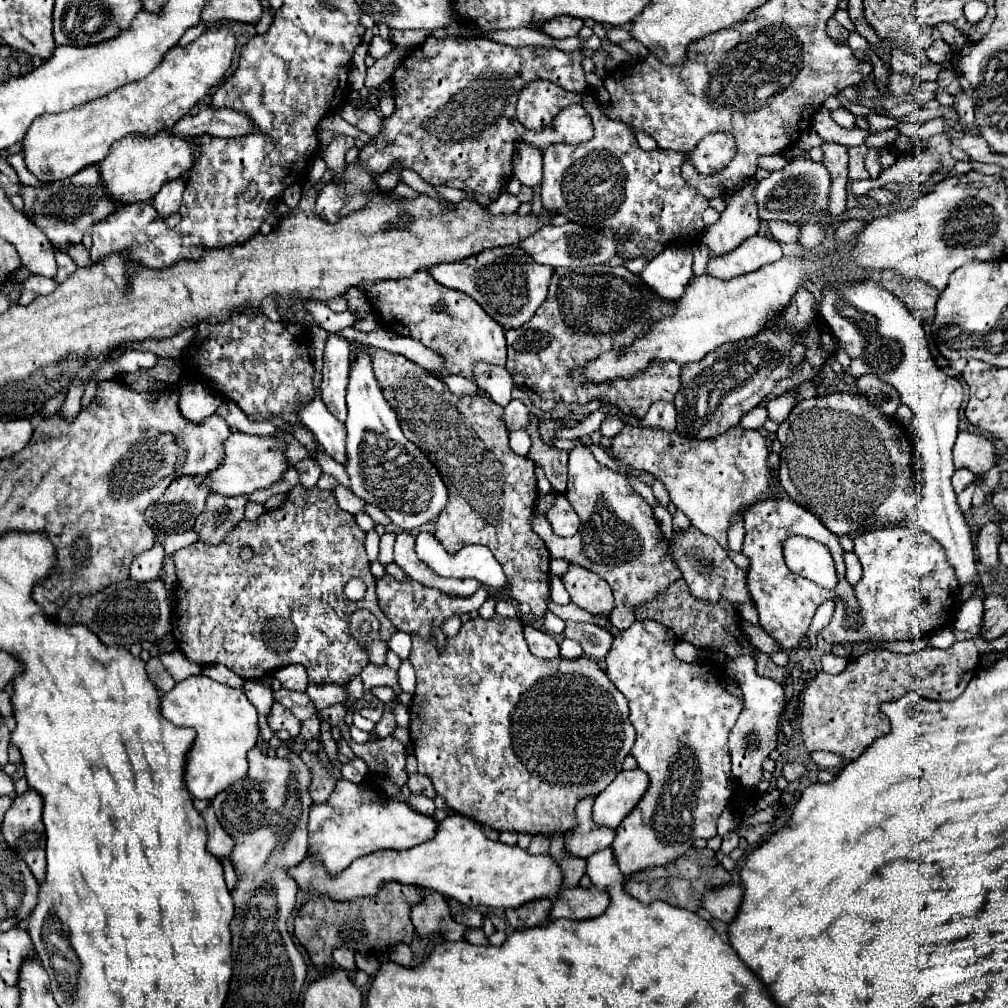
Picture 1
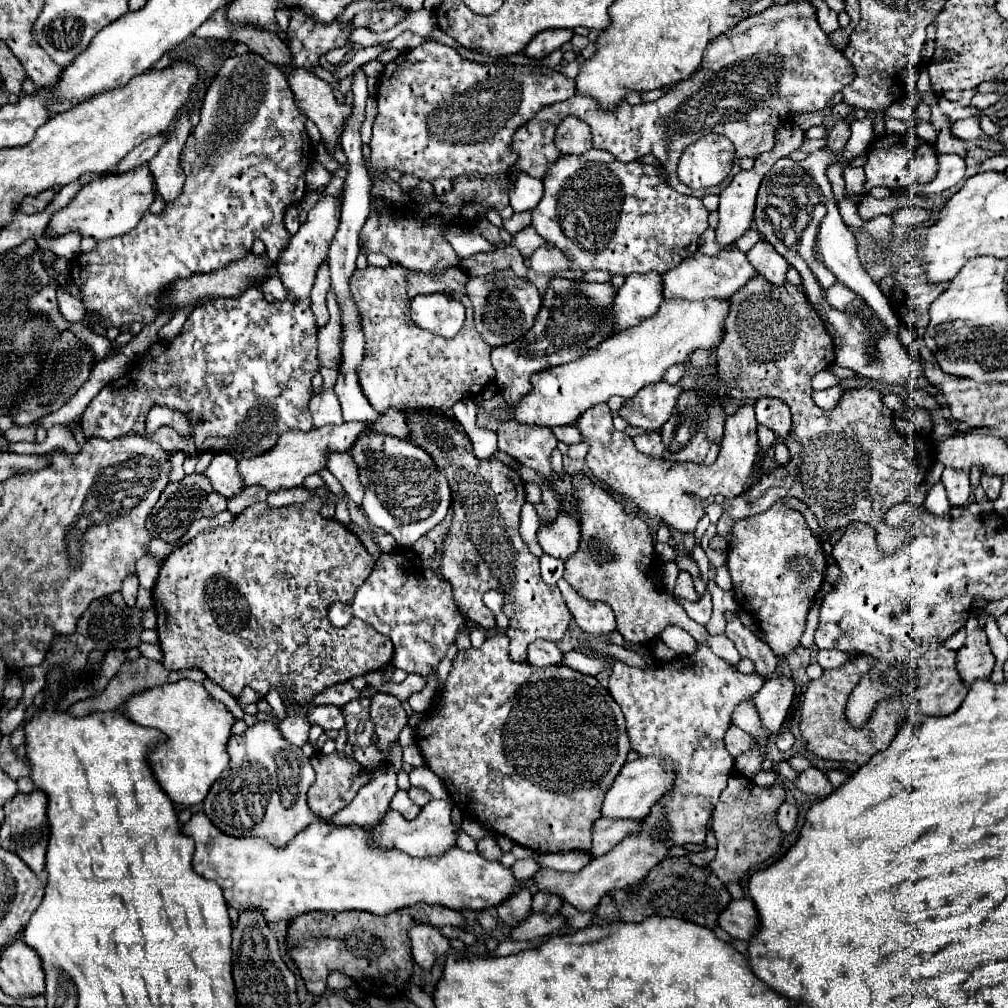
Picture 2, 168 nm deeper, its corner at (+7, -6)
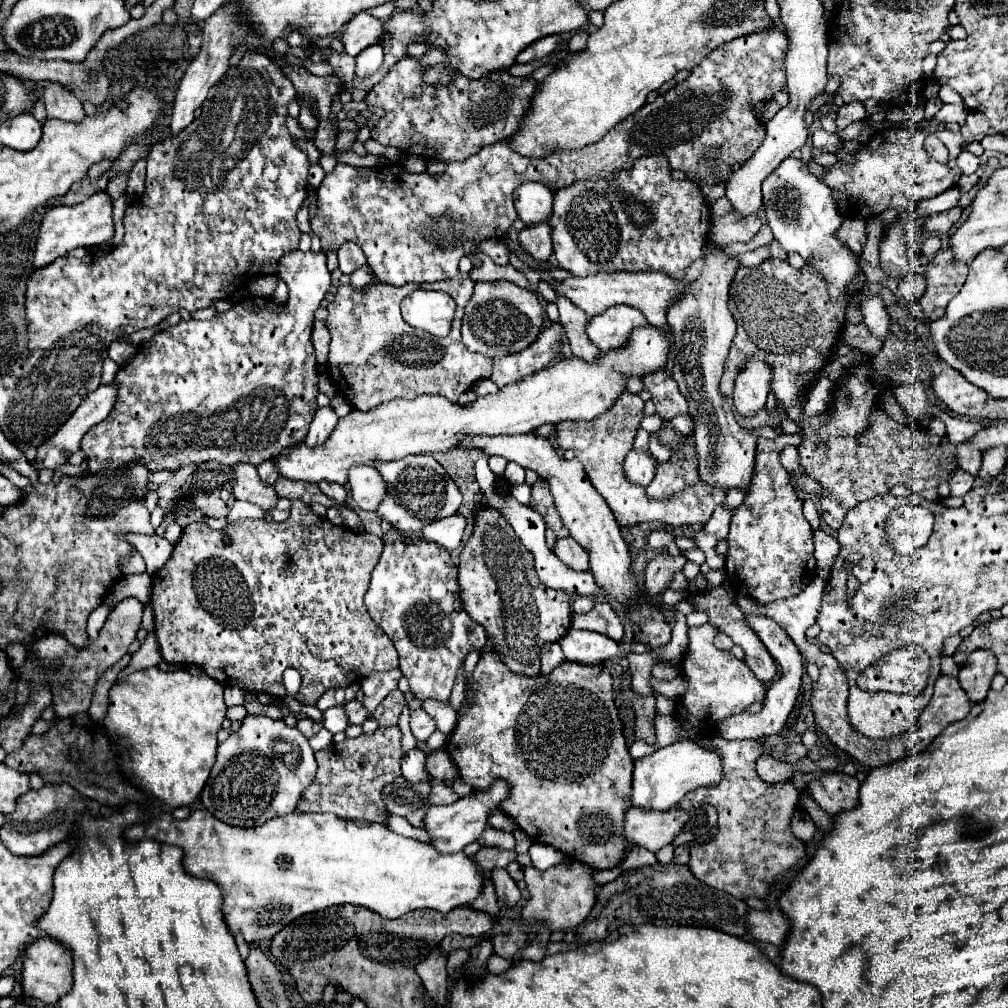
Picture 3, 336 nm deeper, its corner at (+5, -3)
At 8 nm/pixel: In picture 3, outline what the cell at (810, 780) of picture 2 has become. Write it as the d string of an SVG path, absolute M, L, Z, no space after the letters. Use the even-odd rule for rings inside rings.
M834 771L810 781L808 789L812 793L812 799L820 805L820 809L824 809L828 815L838 815L858 805L860 781L846 773Z

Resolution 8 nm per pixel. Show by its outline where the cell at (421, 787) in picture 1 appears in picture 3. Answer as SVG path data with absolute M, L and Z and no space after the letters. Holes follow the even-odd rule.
M434 783L430 799L432 799L434 805L452 805L452 801L458 801L460 797L452 791L450 785L446 785L446 783Z

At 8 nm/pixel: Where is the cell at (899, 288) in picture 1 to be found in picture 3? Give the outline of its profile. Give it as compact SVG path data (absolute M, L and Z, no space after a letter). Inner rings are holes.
M938 251L934 263L926 271L926 291L920 299L922 311L928 319L944 317L948 301L956 297L968 275L968 263L954 261L952 251Z

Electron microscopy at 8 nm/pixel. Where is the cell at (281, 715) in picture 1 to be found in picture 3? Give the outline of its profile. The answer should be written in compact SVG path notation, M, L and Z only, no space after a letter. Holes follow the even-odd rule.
M300 717L300 719L298 719L298 729L300 729L308 739L310 739L312 735L316 735L322 727L324 727L322 723L312 721L312 719L308 719L308 717Z

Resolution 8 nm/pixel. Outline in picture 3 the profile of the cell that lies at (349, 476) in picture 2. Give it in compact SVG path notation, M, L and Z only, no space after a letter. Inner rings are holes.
M354 465L350 469L350 495L356 503L356 507L364 511L376 511L380 507L380 501L386 493L386 481L380 477L378 469L374 467L360 467Z

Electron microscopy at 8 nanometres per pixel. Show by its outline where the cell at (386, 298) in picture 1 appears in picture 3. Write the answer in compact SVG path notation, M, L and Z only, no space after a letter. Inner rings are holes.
M458 273L452 279L436 283L408 283L404 287L374 283L366 293L354 291L350 285L340 285L332 303L328 303L328 317L324 321L332 337L328 351L328 375L350 405L358 411L370 411L382 401L396 397L414 399L418 395L442 395L456 403L458 397L478 379L490 377L492 359L468 351L460 339L464 305L470 301L472 289L474 283L468 273ZM420 287L444 291L456 301L456 317L448 337L440 339L424 331L416 331L400 317L400 301Z

